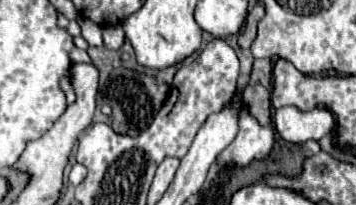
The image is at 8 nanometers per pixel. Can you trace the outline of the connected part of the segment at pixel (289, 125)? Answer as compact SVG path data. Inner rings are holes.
M295 106L275 110L275 130L287 142L303 144L307 140L319 140L335 130L335 118L327 108L315 108L301 112Z

